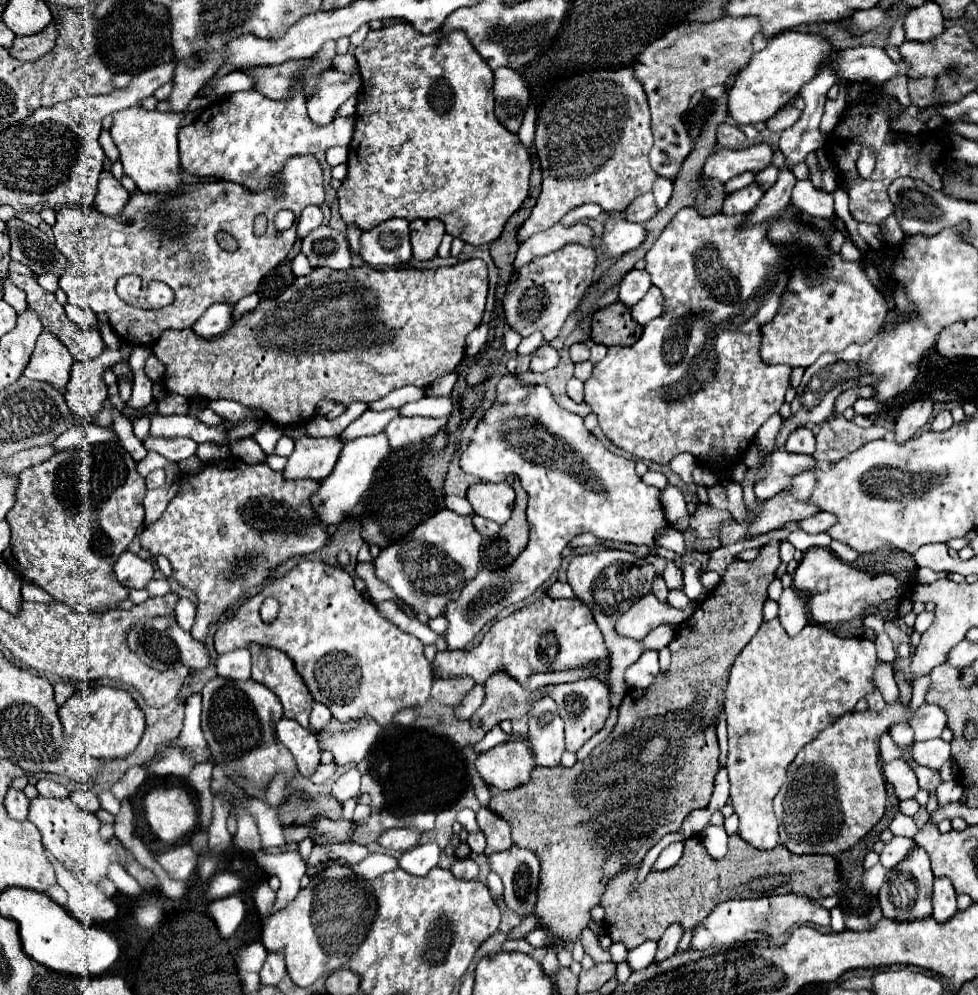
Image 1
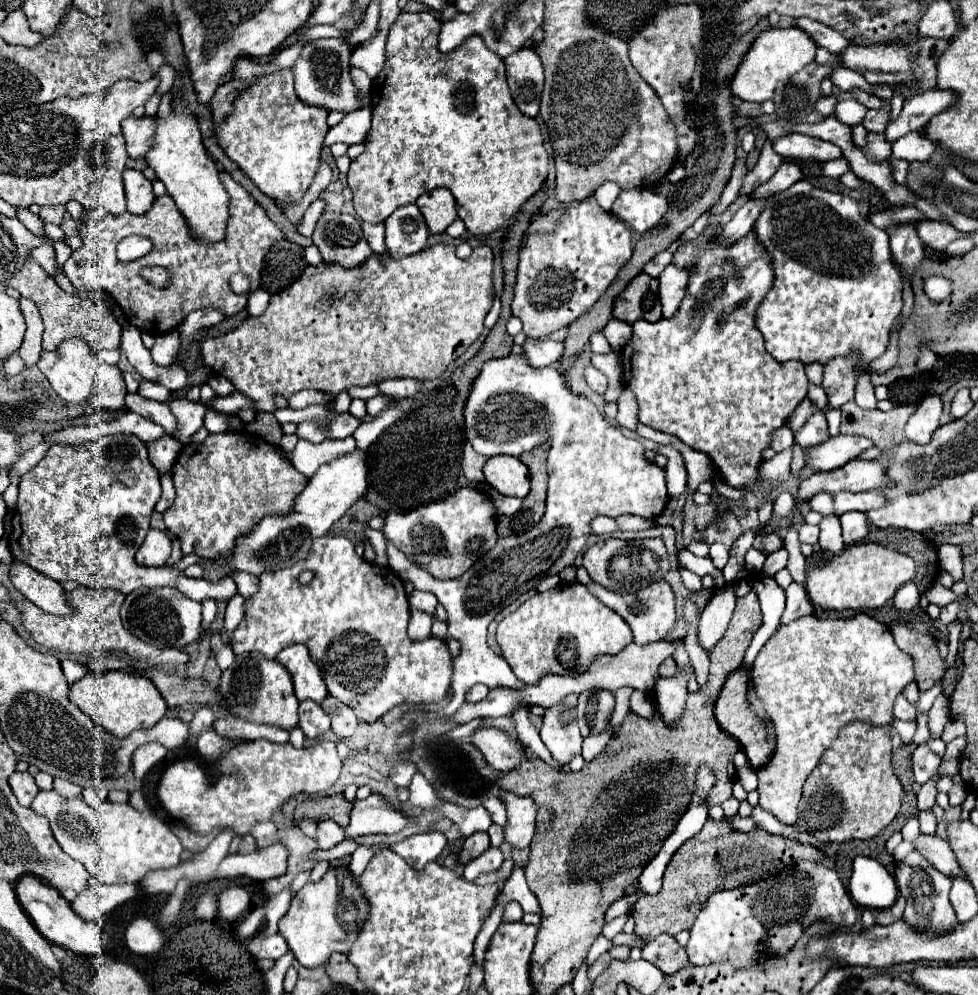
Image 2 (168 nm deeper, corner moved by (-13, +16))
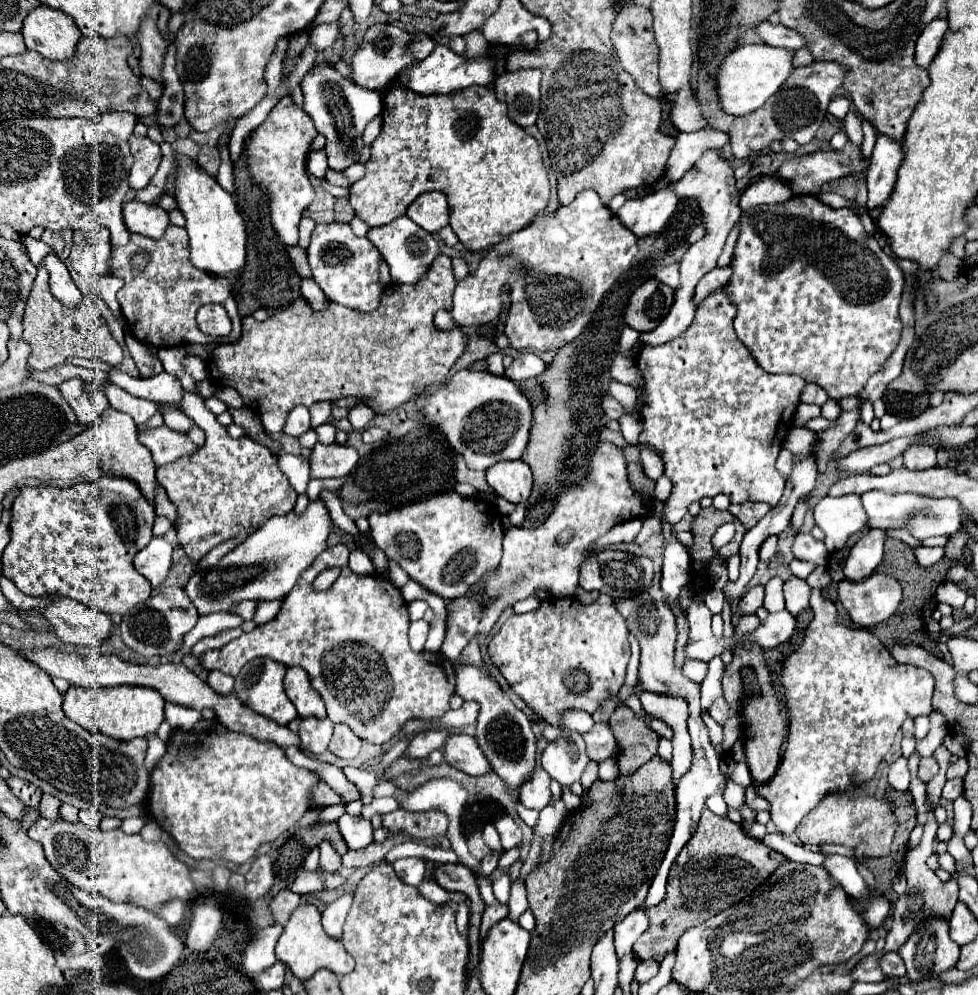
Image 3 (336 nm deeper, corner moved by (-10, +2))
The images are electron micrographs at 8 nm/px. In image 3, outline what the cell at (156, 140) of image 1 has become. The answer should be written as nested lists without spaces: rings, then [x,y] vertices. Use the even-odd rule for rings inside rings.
[[[177,156],[175,200],[185,216],[185,230],[189,236],[191,264],[211,274],[231,274],[245,266],[245,222],[237,212],[233,196],[225,192],[217,180],[189,156]]]

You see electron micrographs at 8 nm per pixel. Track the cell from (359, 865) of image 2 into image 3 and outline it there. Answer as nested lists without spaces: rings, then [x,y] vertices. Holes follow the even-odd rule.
[[[345,892],[343,896],[339,896],[335,902],[331,902],[325,912],[323,912],[323,930],[329,934],[329,936],[341,936],[343,932],[343,922],[345,922],[345,916],[351,908],[351,902],[353,902],[353,896],[349,892]]]

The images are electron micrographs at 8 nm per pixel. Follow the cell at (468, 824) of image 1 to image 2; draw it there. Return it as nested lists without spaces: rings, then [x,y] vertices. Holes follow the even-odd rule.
[[[498,796],[486,798],[486,800],[484,800],[484,806],[486,806],[486,810],[490,812],[494,824],[506,826],[506,806],[504,806],[504,802],[502,802]]]

